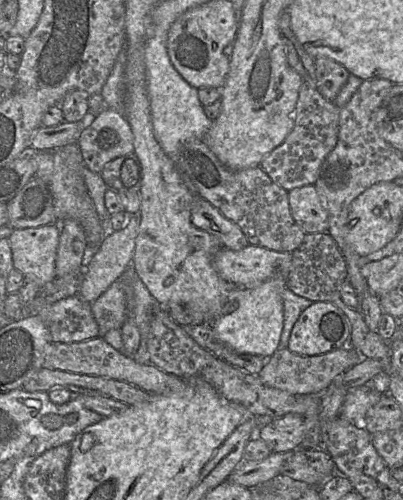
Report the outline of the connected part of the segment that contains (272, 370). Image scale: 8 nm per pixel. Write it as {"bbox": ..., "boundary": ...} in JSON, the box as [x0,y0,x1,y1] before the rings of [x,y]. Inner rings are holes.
{"bbox":[258,345,362,395],"boundary":[[[349,345],[315,356],[302,356],[289,351],[287,348],[279,348],[272,356],[266,359],[266,363],[258,377],[266,386],[286,391],[293,395],[317,393],[326,389],[334,378],[342,375],[362,358]]]}

